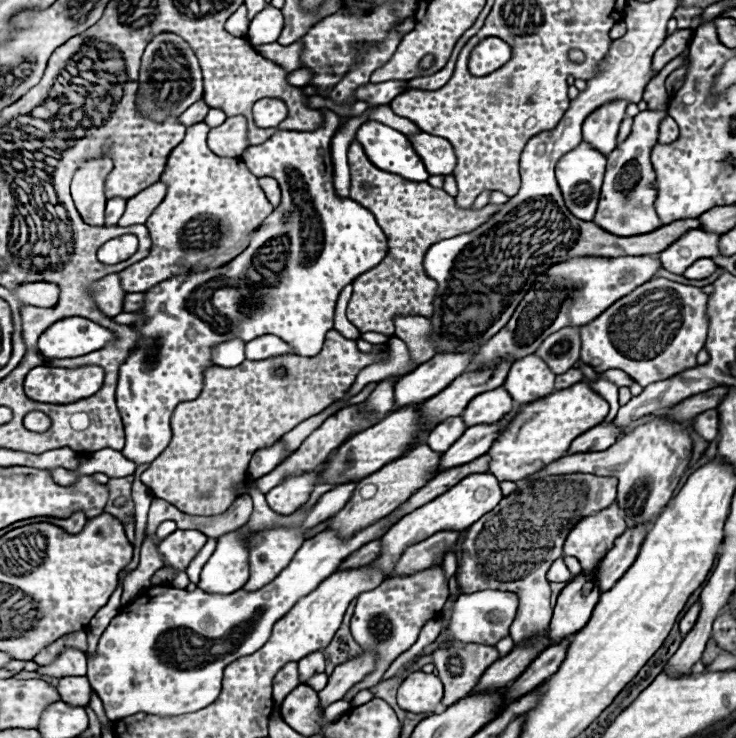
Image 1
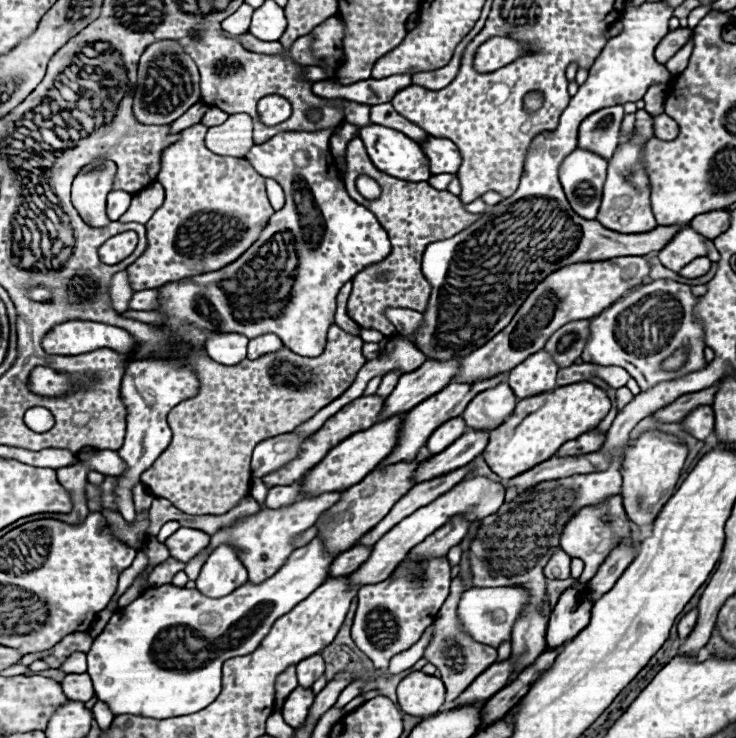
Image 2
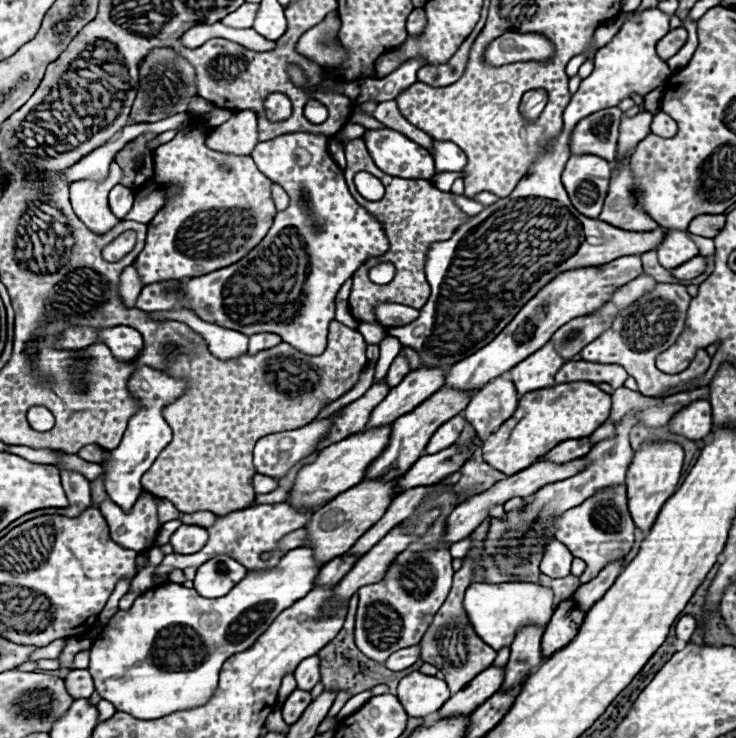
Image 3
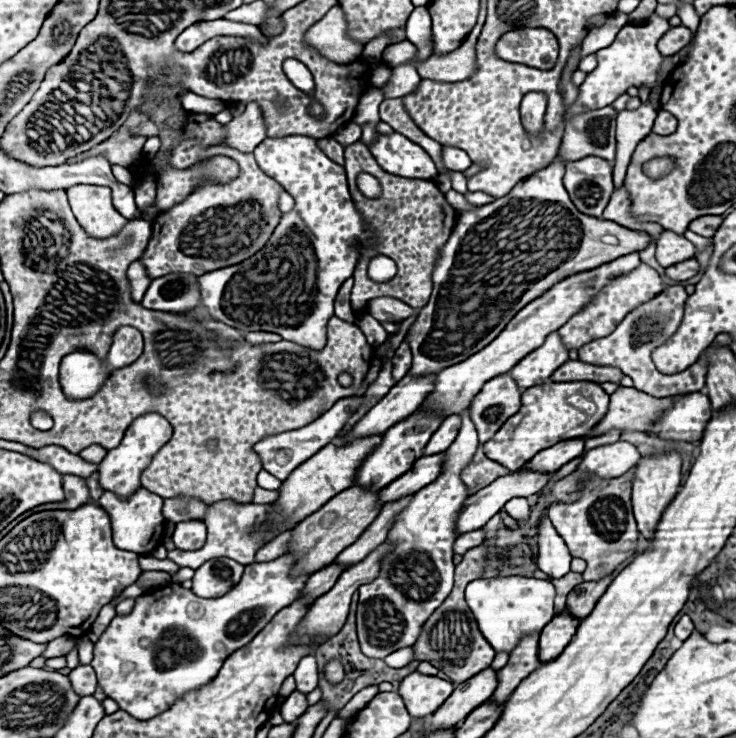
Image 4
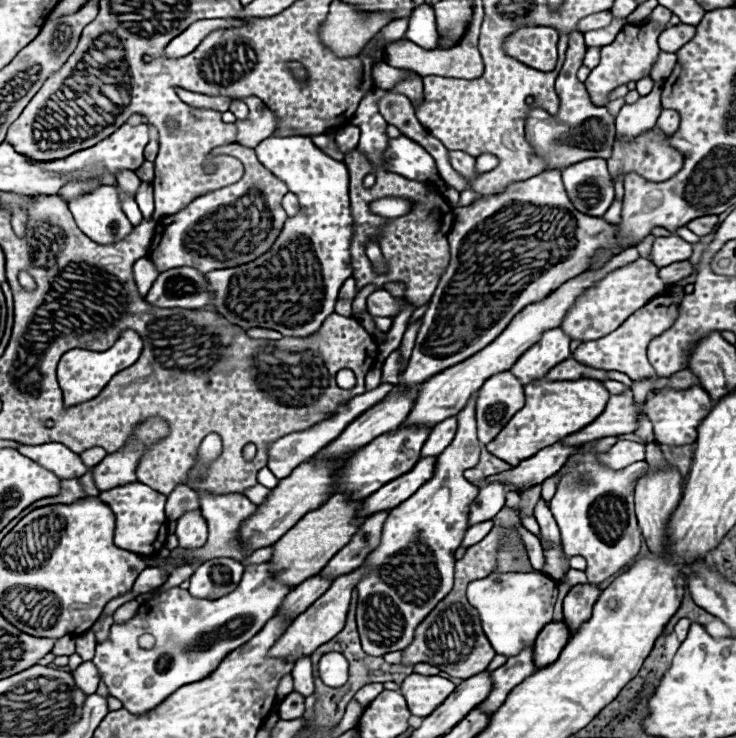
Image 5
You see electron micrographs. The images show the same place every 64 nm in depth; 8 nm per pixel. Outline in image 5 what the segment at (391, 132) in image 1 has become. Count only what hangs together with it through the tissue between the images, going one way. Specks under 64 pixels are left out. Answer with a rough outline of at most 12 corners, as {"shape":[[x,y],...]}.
{"shape":[[392,138],[386,160],[392,172],[430,182],[434,158],[414,140]]}

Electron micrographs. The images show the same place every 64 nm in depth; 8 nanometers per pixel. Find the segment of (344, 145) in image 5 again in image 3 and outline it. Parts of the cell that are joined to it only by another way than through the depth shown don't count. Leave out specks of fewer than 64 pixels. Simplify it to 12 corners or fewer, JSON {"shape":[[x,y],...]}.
{"shape":[[346,124],[336,134],[342,142],[350,142],[362,136],[362,126]]}

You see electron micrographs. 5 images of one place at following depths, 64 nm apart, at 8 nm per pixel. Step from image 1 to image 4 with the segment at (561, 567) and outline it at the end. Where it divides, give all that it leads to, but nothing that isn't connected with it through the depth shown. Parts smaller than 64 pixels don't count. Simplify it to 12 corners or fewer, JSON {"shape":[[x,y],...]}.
{"shape":[[540,516],[538,568],[570,572],[572,556],[548,516]]}

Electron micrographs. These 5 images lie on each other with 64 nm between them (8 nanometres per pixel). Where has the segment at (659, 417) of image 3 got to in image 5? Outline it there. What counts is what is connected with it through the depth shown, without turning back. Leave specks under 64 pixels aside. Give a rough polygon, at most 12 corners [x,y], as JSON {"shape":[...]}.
{"shape":[[632,392],[612,394],[598,420],[560,444],[582,446],[636,430],[640,406]]}

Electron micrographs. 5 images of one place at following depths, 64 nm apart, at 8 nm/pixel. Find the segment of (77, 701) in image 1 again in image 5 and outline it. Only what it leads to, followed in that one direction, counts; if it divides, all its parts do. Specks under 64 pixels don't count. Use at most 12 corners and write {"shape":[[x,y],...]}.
{"shape":[[82,662],[74,674],[76,686],[96,692],[100,676],[92,662]]}

